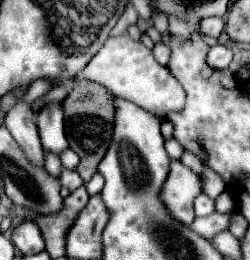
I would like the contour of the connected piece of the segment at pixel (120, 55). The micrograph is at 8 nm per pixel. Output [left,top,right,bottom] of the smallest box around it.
[72,35,184,119]

